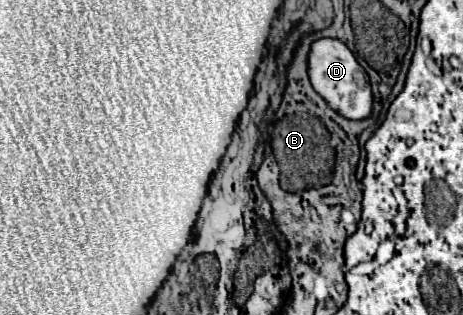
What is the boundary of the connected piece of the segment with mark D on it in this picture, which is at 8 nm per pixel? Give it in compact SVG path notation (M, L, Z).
M320 39L312 45L308 57L308 75L316 93L332 107L336 113L350 121L362 121L372 113L372 87L368 85L368 75L364 67L356 61L354 53L336 39Z

